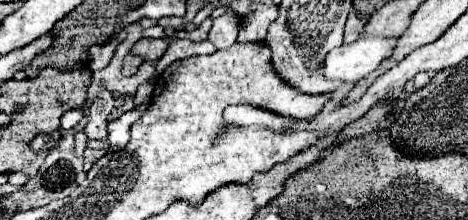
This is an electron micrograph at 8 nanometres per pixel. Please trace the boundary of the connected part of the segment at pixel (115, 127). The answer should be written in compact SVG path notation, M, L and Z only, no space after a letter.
M140 105L140 107L124 113L122 117L114 119L112 123L108 123L108 137L104 141L88 139L87 147L104 151L110 149L110 145L124 147L130 141L130 127L132 127L132 123L142 117L142 111L146 111L146 107L148 105Z

